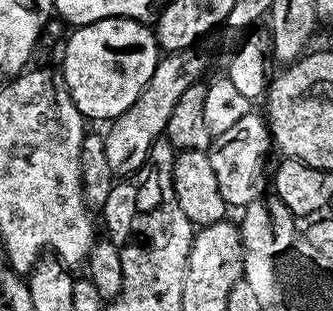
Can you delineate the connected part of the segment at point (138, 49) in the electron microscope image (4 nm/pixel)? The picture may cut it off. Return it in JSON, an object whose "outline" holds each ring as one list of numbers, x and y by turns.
{"outline":[[114,16,78,25,72,32,63,48,61,71,65,86,69,86,77,110,88,121,113,121,137,102,137,94,158,66,161,49,154,31,146,23]]}

